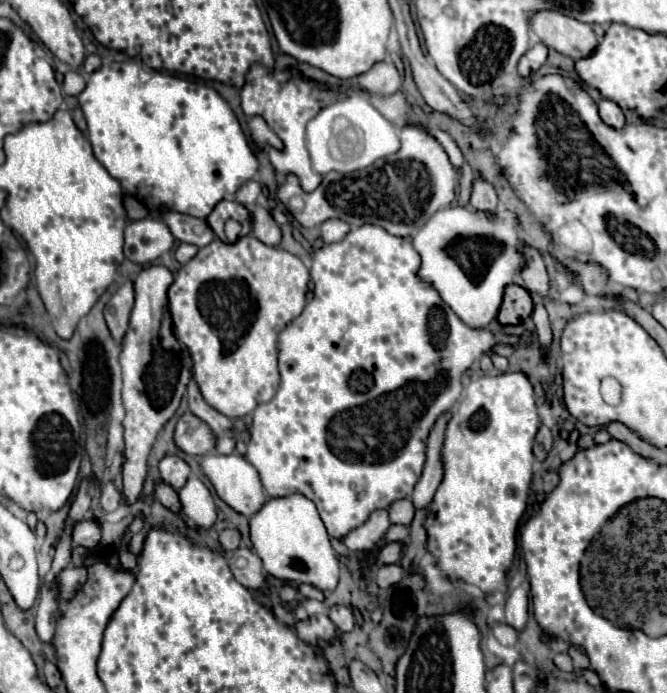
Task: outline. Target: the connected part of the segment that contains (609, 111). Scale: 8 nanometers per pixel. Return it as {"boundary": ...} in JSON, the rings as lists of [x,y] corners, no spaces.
{"boundary":[[[600,100],[600,102],[598,102],[598,108],[600,108],[600,118],[602,118],[608,126],[620,130],[620,128],[626,124],[624,112],[622,112],[620,106],[616,106],[614,102],[610,102],[610,100]]]}

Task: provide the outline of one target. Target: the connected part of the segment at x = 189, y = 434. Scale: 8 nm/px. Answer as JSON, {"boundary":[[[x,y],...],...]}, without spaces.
{"boundary":[[[186,412],[174,432],[174,442],[178,448],[182,448],[186,454],[204,456],[210,452],[216,452],[216,438],[206,422],[202,422],[192,412]]]}

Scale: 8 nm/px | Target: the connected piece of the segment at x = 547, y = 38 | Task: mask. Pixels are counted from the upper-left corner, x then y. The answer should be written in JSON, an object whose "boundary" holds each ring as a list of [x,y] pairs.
{"boundary":[[[538,10],[530,18],[530,30],[540,38],[540,42],[574,60],[588,56],[598,44],[592,26],[556,10]]]}

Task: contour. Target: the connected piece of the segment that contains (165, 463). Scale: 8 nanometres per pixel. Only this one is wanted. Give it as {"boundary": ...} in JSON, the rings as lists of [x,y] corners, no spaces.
{"boundary":[[[166,454],[160,462],[158,462],[158,474],[160,480],[170,484],[174,490],[180,490],[190,474],[190,466],[176,454]]]}

